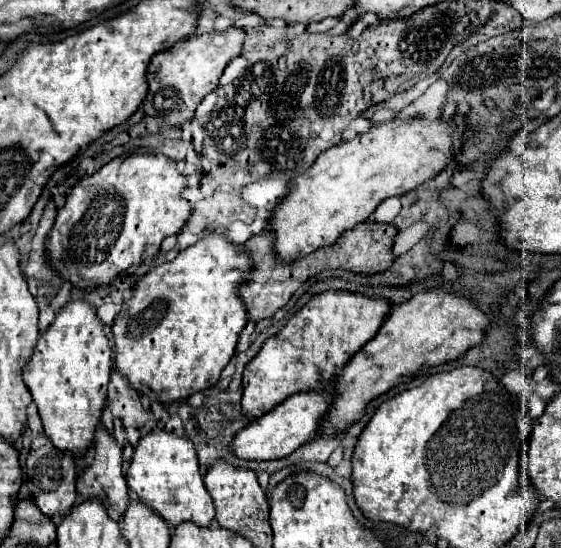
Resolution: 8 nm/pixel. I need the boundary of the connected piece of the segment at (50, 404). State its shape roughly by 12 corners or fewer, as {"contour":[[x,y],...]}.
{"contour":[[69,302],[39,334],[23,380],[59,450],[101,424],[111,346]]}

